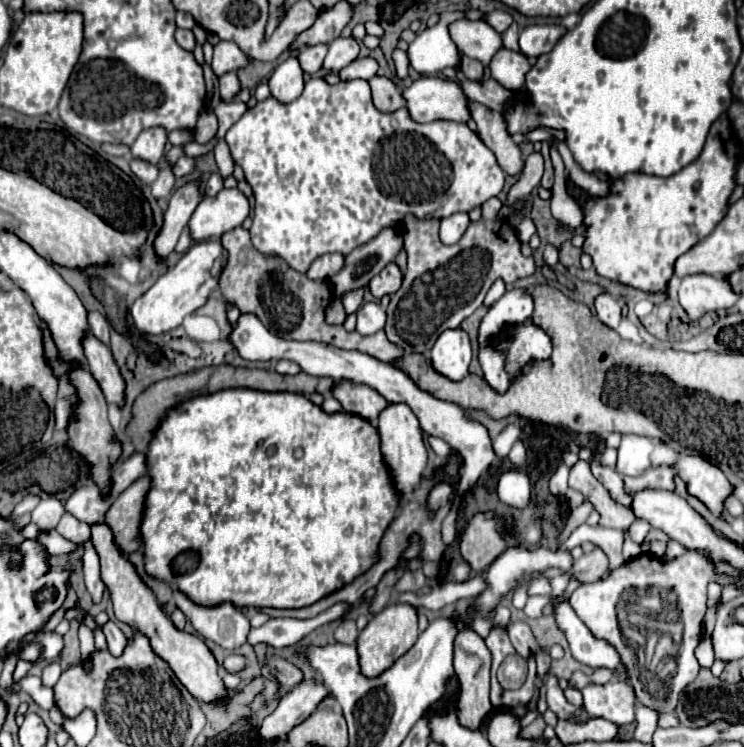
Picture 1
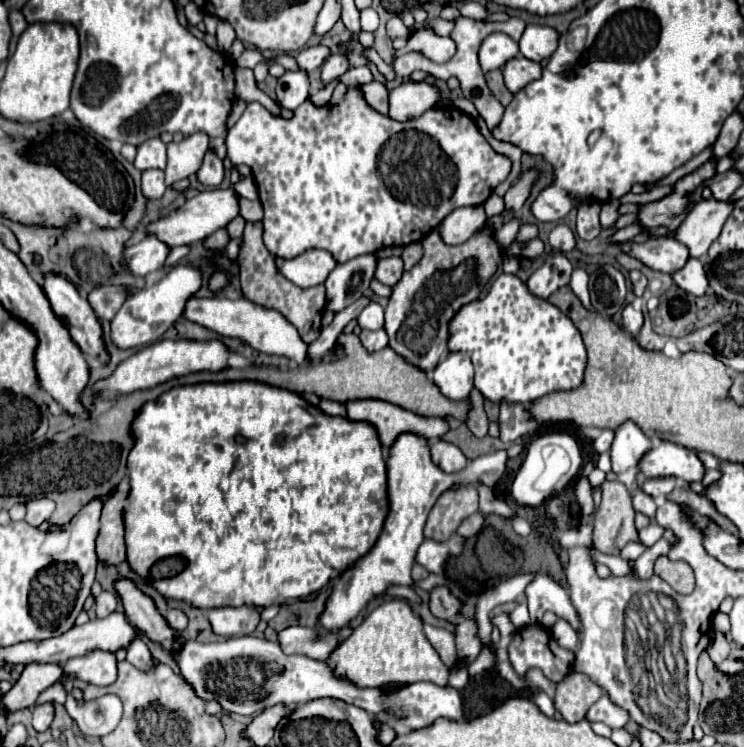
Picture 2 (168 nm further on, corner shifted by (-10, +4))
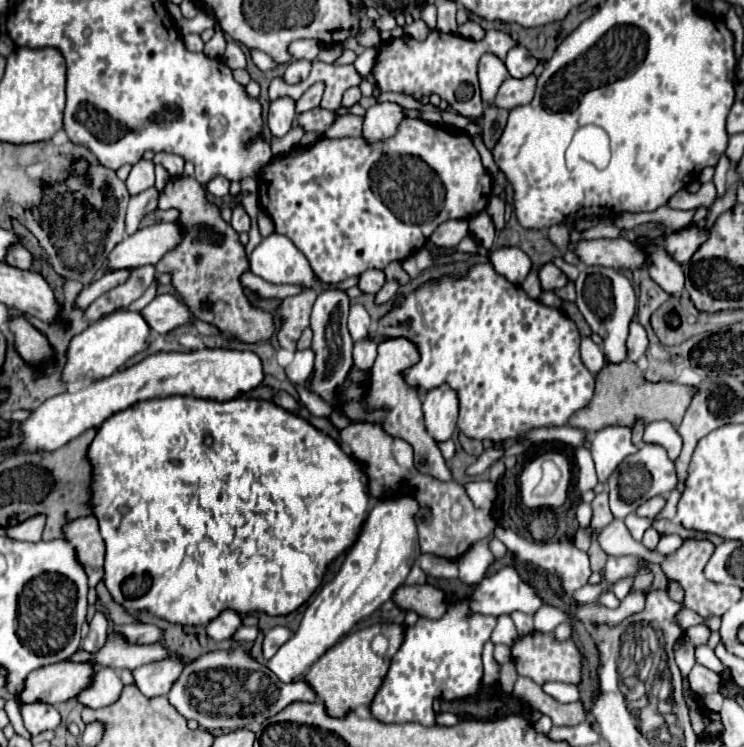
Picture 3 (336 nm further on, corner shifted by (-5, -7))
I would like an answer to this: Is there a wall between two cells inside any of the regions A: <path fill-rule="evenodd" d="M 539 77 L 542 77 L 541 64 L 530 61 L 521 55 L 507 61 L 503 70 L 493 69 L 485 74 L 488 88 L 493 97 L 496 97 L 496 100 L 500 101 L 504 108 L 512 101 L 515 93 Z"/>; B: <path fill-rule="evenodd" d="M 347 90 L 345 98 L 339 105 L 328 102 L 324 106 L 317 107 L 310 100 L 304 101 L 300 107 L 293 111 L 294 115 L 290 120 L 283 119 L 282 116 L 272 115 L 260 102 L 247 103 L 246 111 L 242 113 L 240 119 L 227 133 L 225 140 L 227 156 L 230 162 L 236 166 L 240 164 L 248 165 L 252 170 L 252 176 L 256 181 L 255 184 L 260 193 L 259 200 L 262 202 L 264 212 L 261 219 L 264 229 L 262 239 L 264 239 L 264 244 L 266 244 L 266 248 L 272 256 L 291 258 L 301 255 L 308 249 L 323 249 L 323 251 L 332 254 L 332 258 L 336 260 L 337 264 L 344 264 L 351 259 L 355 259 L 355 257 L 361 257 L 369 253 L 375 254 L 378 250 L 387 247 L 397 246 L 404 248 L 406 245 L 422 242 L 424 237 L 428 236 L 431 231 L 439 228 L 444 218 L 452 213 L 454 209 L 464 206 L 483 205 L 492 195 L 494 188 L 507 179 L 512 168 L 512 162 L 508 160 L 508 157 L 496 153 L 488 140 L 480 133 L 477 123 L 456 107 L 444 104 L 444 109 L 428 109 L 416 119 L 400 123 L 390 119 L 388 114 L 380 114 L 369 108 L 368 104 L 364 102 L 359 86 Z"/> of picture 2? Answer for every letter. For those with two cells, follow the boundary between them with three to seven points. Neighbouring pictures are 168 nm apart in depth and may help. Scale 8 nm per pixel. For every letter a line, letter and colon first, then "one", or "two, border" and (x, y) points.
A: two, border (502, 70), (503, 83), (513, 94)
B: one

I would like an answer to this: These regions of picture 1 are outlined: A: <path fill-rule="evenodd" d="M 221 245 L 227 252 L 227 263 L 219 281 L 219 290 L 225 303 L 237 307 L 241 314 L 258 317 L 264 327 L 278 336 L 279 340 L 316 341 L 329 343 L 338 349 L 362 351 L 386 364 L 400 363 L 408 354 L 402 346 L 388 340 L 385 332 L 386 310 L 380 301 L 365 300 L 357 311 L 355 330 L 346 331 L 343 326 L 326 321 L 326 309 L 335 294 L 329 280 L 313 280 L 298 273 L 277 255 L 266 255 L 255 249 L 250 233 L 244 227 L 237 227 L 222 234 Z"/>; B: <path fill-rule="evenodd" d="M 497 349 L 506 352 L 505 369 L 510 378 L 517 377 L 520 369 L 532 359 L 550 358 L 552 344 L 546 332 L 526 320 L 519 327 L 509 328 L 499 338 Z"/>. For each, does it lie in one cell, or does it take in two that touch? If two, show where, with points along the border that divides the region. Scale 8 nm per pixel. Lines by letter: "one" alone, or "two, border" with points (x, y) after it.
A: two, border (355, 330), (362, 335), (370, 335), (377, 330), (384, 330)
B: one

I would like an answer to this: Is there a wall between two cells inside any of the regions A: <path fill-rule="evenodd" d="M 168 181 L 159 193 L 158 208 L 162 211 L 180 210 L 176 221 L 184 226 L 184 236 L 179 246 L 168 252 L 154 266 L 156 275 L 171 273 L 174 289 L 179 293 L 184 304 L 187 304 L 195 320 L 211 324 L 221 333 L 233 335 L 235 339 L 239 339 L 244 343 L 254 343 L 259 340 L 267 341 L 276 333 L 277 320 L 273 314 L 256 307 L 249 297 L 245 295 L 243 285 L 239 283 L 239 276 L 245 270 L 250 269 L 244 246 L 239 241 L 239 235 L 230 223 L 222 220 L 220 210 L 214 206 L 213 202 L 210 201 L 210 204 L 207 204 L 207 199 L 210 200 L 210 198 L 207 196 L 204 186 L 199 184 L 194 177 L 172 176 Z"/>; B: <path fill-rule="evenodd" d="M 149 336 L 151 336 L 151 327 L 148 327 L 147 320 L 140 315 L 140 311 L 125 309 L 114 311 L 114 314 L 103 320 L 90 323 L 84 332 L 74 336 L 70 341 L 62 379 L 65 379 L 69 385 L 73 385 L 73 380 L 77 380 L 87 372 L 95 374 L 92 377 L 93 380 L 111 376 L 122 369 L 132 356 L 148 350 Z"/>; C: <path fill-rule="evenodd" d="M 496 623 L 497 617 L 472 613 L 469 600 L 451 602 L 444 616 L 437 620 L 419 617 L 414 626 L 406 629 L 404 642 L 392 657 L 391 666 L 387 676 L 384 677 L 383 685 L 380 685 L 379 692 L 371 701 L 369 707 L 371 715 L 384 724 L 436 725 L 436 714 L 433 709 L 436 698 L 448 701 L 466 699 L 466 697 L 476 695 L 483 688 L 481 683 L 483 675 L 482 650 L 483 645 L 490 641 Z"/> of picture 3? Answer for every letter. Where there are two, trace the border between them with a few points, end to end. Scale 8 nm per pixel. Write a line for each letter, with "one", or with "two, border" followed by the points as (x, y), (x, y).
A: one
B: one
C: one

